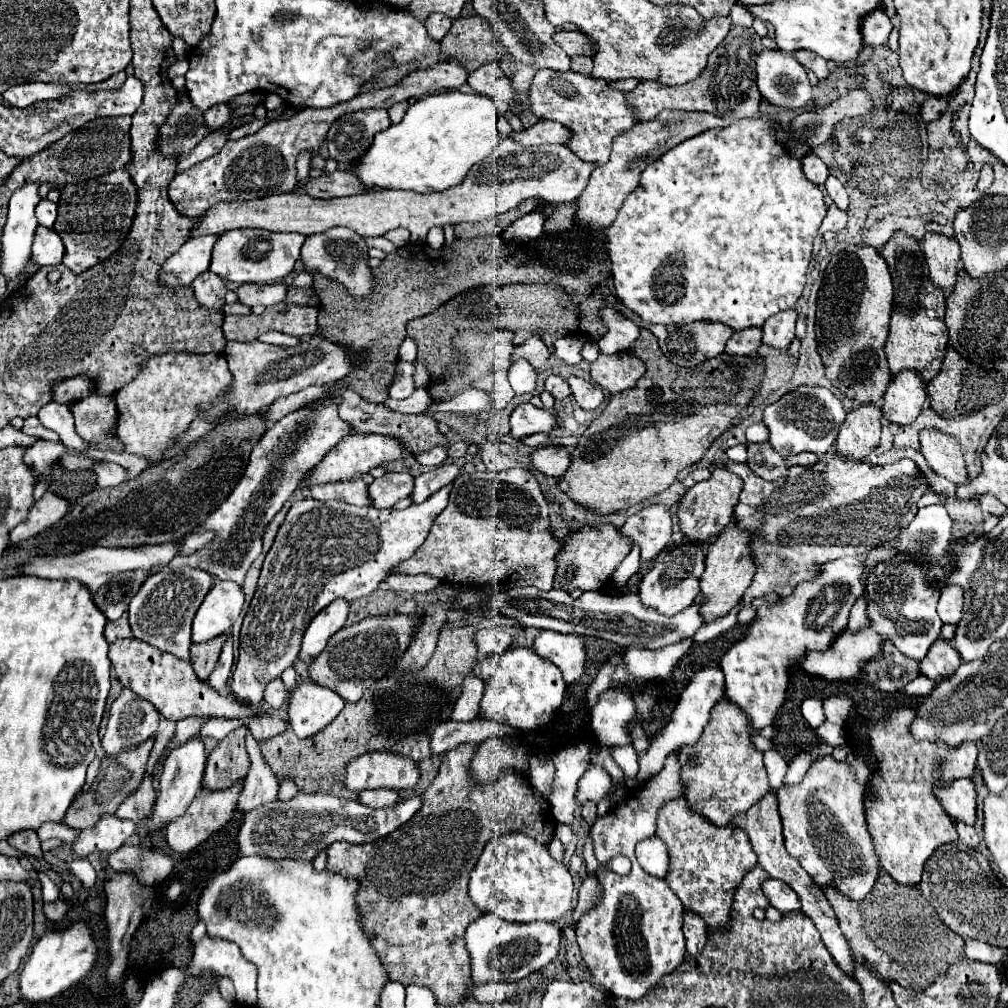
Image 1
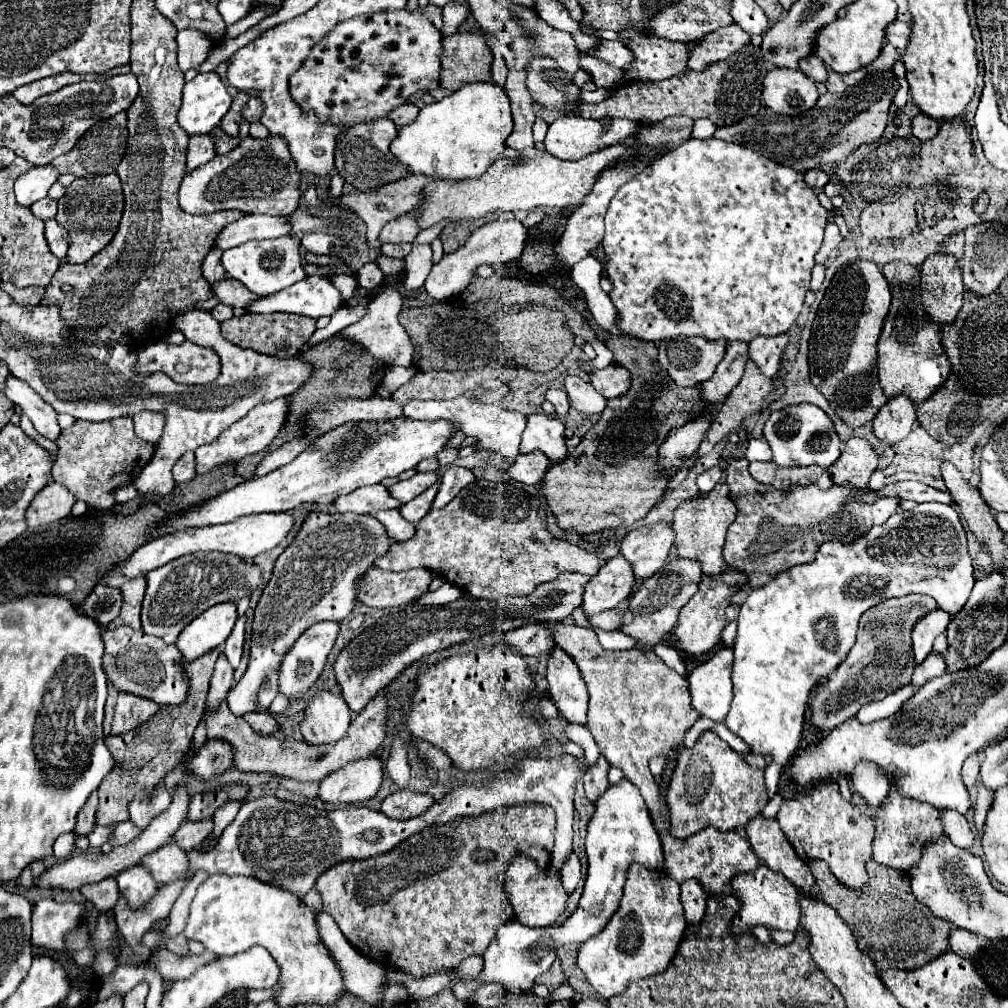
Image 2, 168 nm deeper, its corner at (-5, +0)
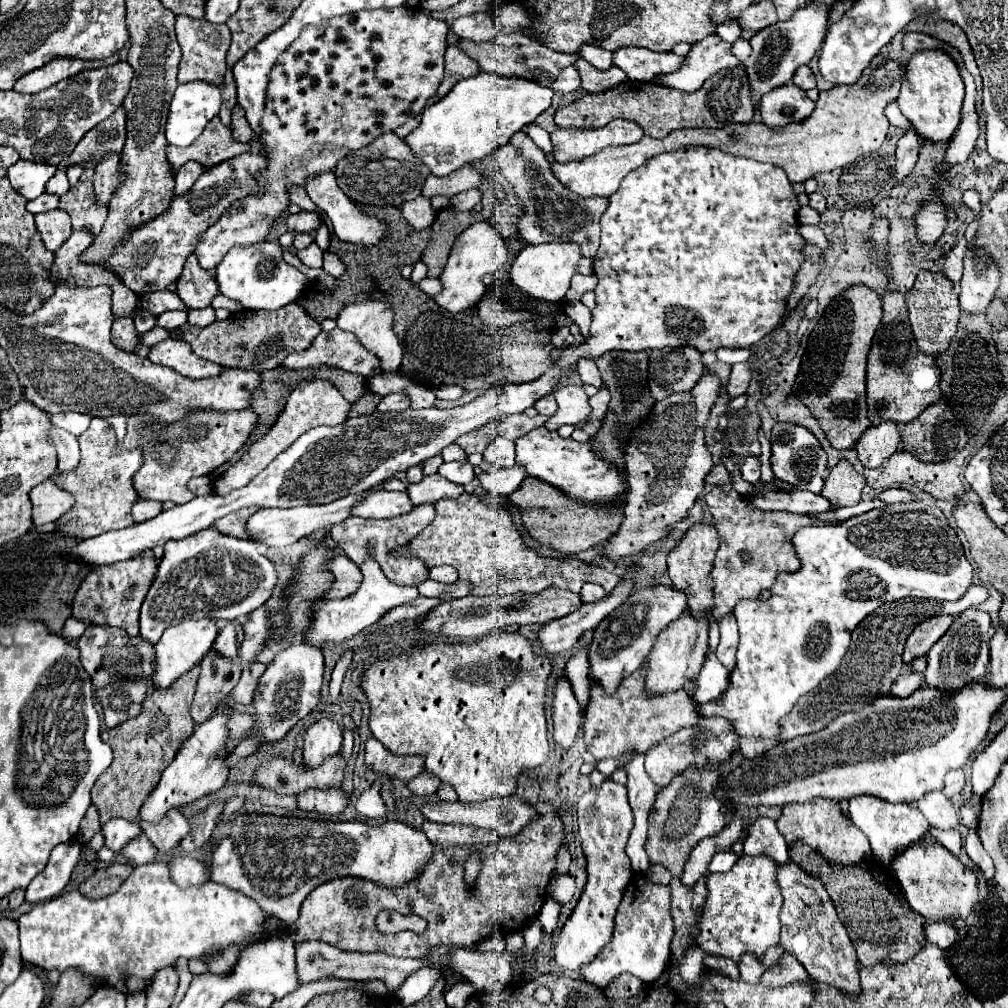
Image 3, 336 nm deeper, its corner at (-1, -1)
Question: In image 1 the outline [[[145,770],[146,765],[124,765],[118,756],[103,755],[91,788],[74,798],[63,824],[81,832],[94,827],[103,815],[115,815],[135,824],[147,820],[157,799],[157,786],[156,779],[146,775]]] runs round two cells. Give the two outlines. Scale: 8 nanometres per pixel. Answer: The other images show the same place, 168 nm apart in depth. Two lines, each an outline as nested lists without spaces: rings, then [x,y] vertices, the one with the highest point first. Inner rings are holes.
[[[105,756],[101,760],[97,777],[88,791],[79,793],[66,812],[63,824],[76,829],[78,832],[94,827],[103,815],[115,815],[122,802],[135,793],[136,788],[142,784],[146,765],[124,765],[118,756]]]
[[[146,775],[143,777],[142,784],[136,788],[135,793],[131,793],[125,802],[120,804],[120,807],[116,810],[115,817],[140,824],[149,818],[156,799],[156,779]]]

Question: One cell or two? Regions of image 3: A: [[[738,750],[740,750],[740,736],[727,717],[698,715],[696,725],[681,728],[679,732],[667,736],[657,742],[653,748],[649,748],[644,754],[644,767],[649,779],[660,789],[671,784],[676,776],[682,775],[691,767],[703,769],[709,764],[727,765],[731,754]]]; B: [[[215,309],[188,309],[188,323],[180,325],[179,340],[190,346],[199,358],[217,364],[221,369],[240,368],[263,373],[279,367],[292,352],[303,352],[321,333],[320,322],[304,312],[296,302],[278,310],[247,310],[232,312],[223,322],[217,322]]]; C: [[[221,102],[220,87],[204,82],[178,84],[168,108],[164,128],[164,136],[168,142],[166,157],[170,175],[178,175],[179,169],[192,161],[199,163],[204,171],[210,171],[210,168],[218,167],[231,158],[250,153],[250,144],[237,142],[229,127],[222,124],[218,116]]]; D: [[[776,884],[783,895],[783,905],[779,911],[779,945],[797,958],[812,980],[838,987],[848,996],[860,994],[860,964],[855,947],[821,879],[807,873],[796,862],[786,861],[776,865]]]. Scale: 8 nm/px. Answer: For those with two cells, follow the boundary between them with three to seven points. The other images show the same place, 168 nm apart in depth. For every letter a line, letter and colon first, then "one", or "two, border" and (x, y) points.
A: one
B: two, border (216, 321), (207, 325), (187, 323)
C: two, border (217, 115), (186, 146), (168, 145)
D: one

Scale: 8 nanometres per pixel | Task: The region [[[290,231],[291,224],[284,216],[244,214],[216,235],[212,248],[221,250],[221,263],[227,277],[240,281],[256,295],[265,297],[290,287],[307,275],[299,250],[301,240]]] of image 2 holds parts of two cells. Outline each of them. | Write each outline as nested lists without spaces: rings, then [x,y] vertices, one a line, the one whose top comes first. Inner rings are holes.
[[[244,214],[216,235],[212,248],[224,252],[246,241],[284,237],[290,235],[290,231],[291,224],[284,216]]]
[[[291,234],[284,237],[246,241],[242,245],[224,250],[221,263],[227,277],[240,281],[256,295],[265,297],[286,289],[306,277],[300,246],[301,240]]]

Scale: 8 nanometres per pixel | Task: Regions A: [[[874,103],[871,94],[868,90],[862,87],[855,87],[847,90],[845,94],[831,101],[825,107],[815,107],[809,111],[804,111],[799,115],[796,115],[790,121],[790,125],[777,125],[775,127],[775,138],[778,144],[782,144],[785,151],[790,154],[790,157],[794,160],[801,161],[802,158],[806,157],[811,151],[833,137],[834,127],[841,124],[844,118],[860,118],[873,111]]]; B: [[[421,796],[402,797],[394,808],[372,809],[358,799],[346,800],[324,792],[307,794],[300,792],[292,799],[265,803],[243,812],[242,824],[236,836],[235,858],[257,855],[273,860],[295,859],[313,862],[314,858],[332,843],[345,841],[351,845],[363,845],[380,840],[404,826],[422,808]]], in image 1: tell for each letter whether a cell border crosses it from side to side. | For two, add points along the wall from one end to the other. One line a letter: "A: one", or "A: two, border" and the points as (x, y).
A: one
B: one

